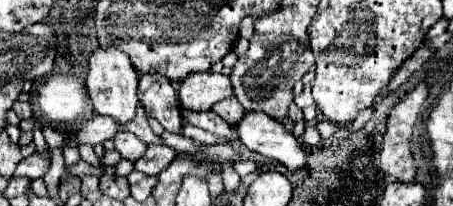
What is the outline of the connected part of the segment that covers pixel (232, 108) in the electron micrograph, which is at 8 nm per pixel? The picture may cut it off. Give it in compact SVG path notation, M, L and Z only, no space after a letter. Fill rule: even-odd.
M232 97L232 99L224 99L224 103L218 103L214 107L214 113L218 113L230 127L234 127L246 115L246 109L238 103L236 97Z

